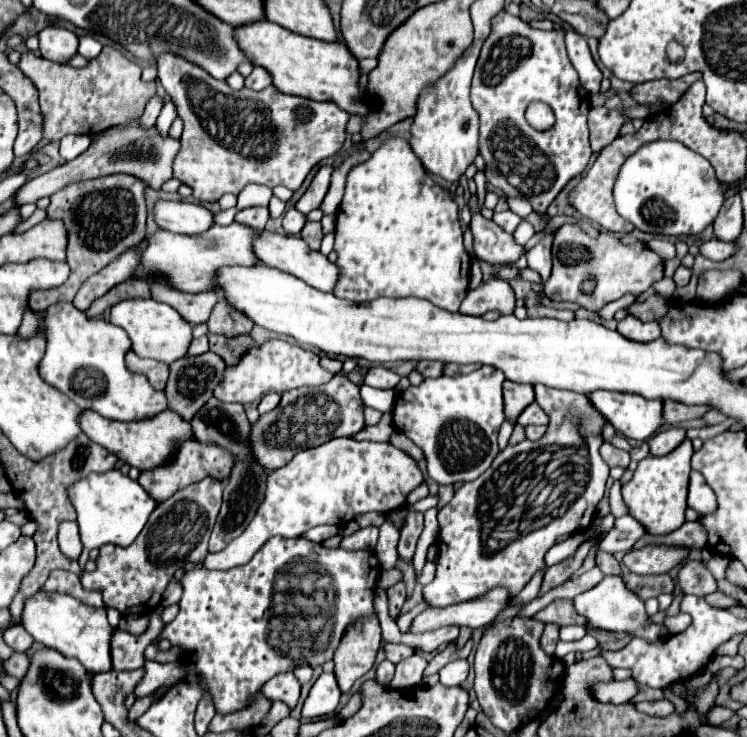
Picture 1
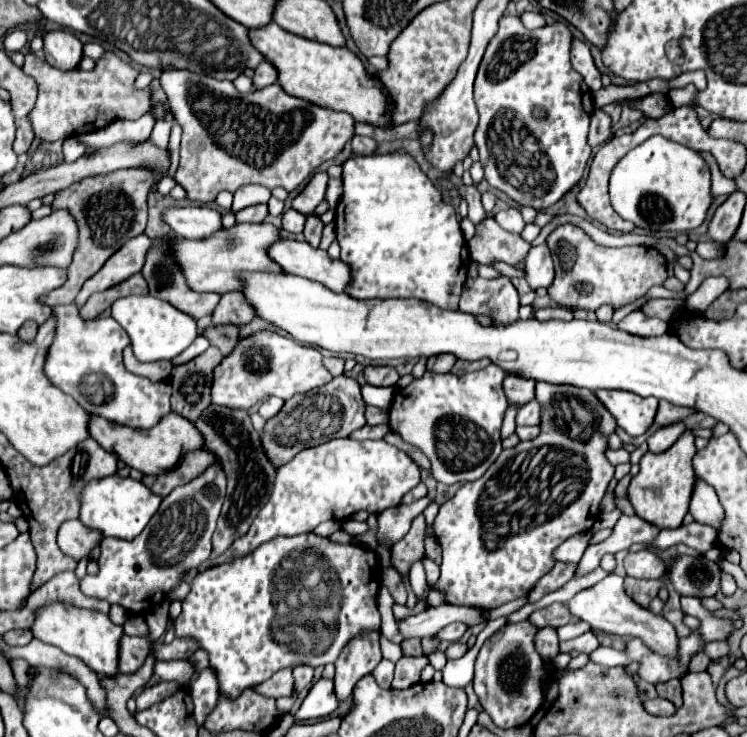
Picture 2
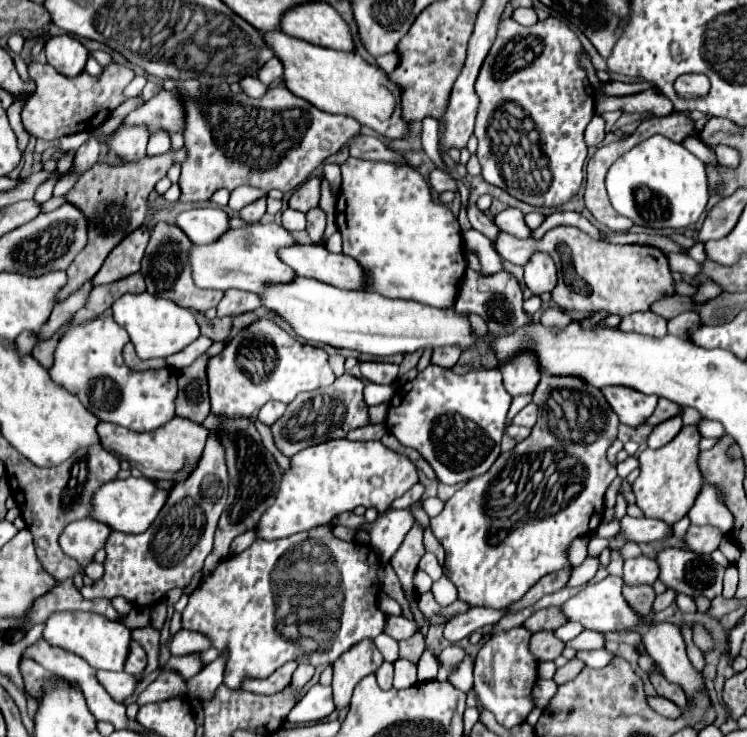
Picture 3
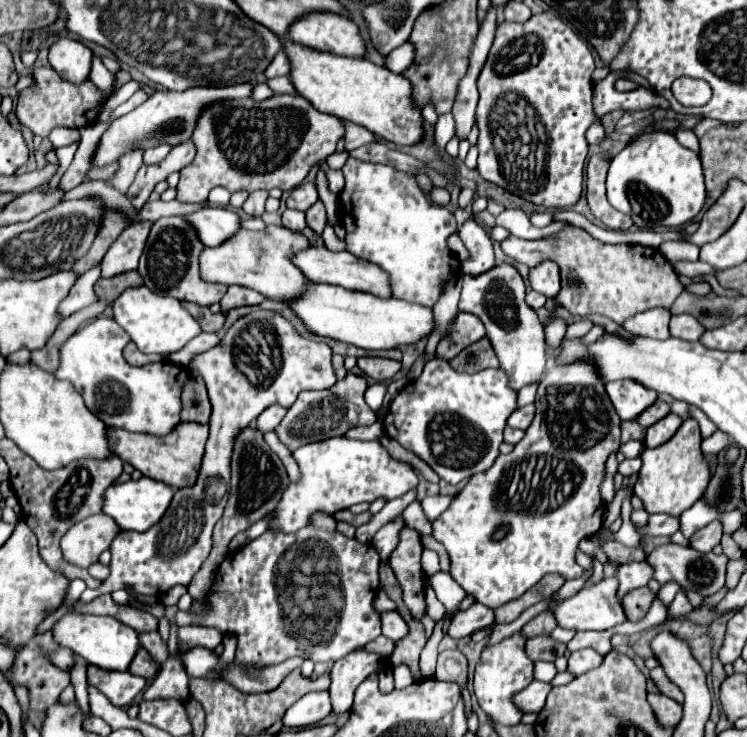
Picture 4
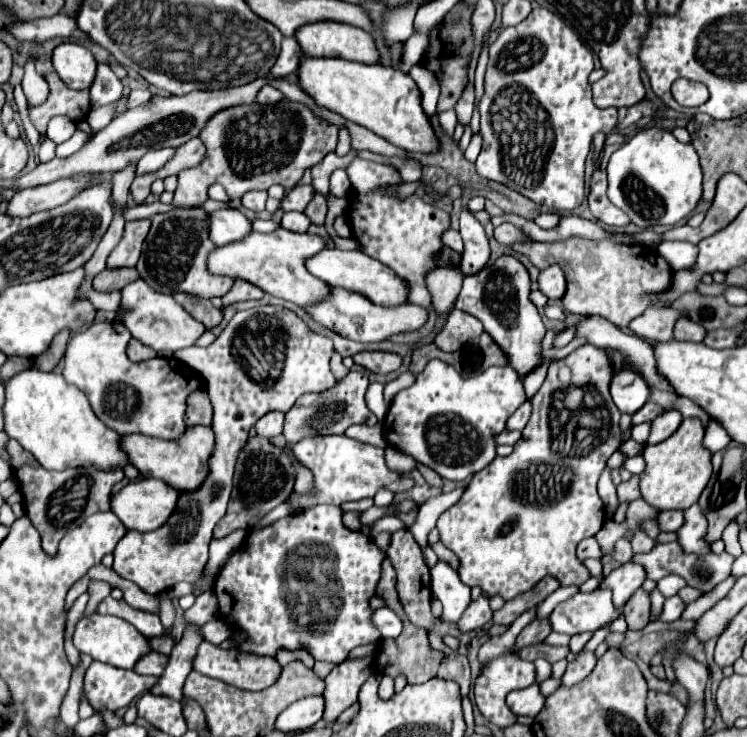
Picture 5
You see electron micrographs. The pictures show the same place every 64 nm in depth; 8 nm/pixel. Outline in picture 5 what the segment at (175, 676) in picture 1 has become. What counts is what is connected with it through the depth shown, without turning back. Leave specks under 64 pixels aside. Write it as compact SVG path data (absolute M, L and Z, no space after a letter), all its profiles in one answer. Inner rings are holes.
M202 642L198 648L196 660L194 660L194 670L218 678L226 684L232 684L236 688L244 688L244 690L264 690L270 684L276 682L276 676L280 674L280 664L270 658L270 656L258 656L258 654L250 654L250 652L240 652L240 648L230 648L224 650L212 642Z

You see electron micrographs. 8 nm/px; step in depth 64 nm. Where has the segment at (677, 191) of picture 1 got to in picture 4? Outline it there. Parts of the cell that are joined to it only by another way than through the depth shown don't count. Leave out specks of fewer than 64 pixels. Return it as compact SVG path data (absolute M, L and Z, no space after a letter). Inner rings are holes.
M644 132L636 140L632 140L624 150L620 150L608 168L608 180L606 180L606 190L608 190L608 200L610 204L628 214L632 222L640 228L656 228L656 226L682 226L700 212L706 200L706 190L704 190L704 176L702 176L702 166L700 158L696 152L690 148L684 148L678 144L674 134L670 132Z

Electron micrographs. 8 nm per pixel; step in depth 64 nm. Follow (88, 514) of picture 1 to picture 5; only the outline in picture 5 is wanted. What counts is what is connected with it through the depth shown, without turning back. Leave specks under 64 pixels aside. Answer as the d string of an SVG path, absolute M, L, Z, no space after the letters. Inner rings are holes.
M142 478L138 482L130 482L126 484L116 496L112 496L110 500L110 510L120 518L120 522L128 528L128 530L140 530L140 532L152 532L156 528L160 528L162 524L166 524L166 520L172 516L172 512L176 510L176 502L180 498L180 492L160 480L148 480Z

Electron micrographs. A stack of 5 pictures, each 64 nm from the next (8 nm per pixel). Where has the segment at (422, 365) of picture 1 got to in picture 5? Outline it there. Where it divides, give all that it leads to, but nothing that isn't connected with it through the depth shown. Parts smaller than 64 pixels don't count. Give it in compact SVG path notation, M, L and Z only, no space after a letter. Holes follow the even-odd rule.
M454 308L448 314L446 324L440 330L440 334L436 334L434 344L444 352L454 352L456 348L460 348L460 344L464 344L472 336L478 336L480 332L484 332L484 328L474 316Z

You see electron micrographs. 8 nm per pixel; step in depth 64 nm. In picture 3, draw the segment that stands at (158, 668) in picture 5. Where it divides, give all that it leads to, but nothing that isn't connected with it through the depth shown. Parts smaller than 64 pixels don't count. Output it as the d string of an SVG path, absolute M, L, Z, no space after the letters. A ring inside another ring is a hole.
M132 642L132 652L128 654L128 664L126 664L126 672L128 674L134 674L134 676L140 676L144 674L148 662L146 662L146 654L144 654L144 648L140 648L140 644Z

